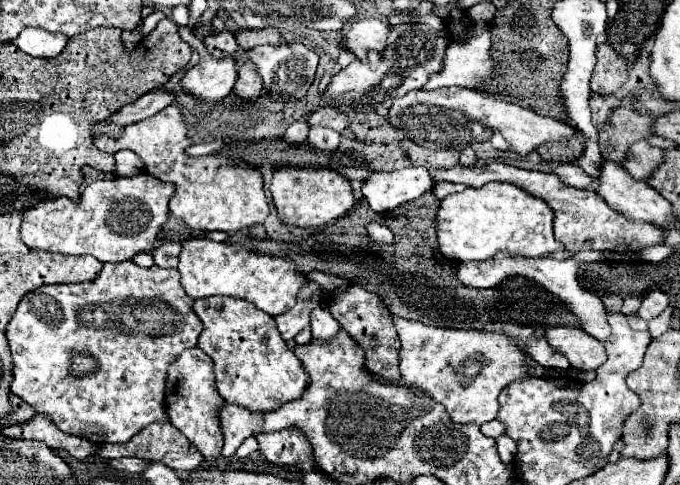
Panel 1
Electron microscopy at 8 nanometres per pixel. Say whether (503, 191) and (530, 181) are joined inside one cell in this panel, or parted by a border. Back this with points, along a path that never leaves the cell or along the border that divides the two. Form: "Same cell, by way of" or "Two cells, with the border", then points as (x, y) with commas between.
Two cells, with the border (467, 187), (481, 188), (484, 184), (491, 181), (511, 182), (523, 188), (526, 192), (533, 194), (536, 198), (545, 200), (552, 207), (554, 213)

